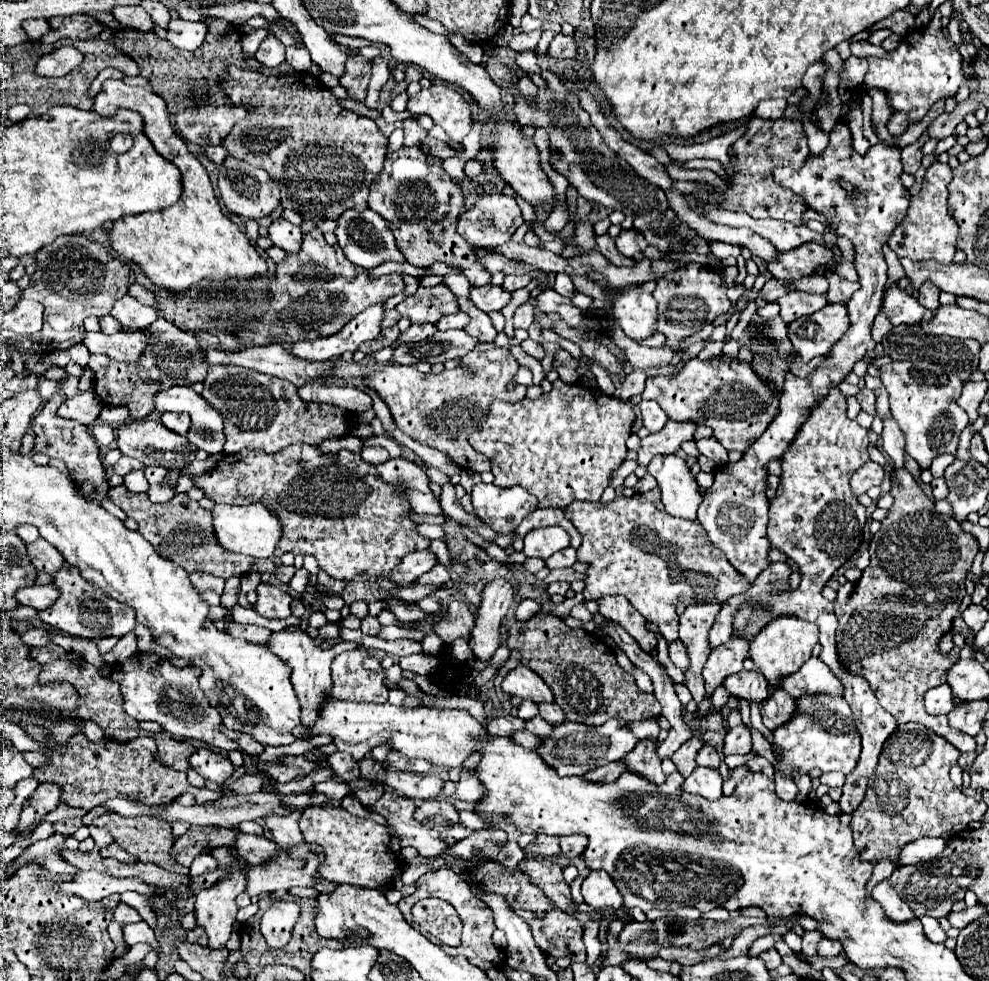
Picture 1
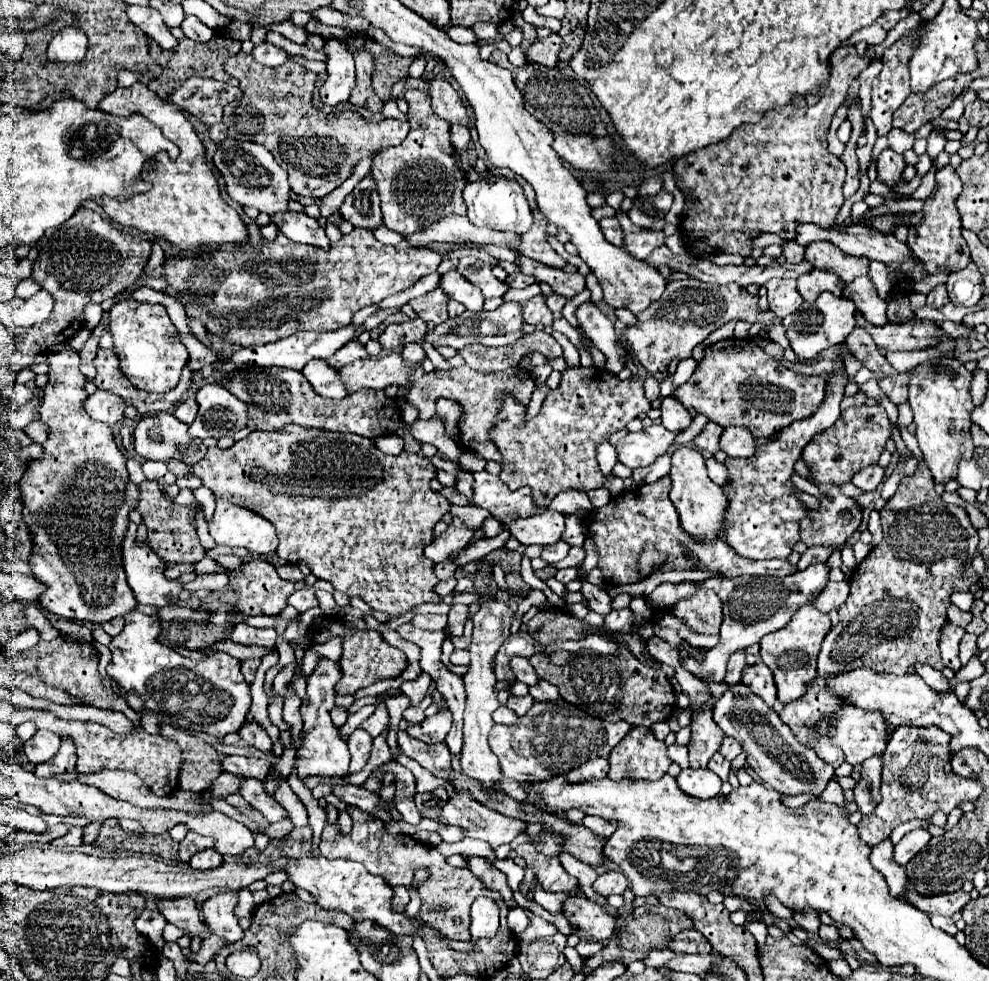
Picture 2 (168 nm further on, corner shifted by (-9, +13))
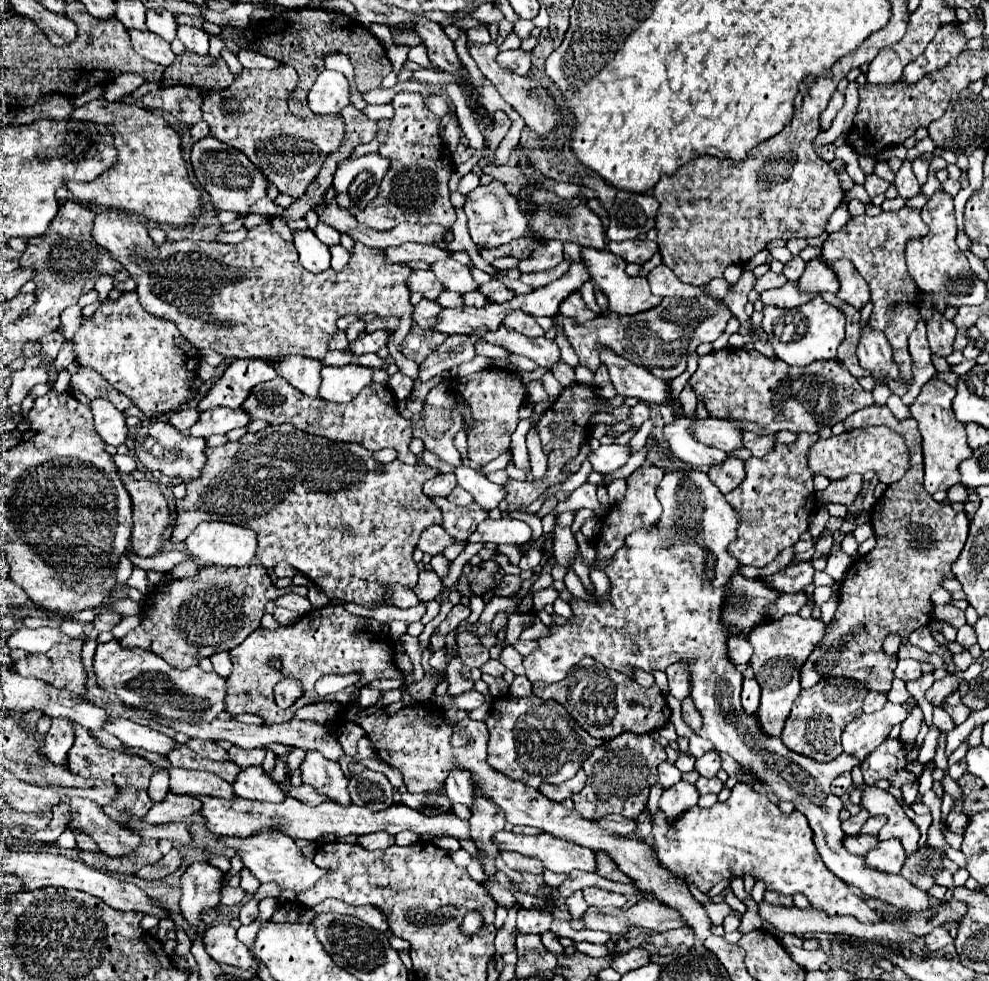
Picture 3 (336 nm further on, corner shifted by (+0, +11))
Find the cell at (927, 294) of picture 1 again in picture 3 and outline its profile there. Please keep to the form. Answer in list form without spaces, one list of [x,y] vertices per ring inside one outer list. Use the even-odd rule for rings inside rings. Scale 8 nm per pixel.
[[[932,307],[932,317],[928,319],[928,343],[932,353],[946,357],[952,353],[952,343],[956,337],[956,327],[948,321],[936,307]]]

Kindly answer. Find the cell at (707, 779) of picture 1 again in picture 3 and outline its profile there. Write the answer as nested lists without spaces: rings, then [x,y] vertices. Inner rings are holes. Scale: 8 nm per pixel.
[[[680,779],[676,785],[668,787],[662,797],[660,797],[660,809],[666,813],[666,817],[672,821],[676,819],[682,811],[694,807],[700,799],[698,787]]]

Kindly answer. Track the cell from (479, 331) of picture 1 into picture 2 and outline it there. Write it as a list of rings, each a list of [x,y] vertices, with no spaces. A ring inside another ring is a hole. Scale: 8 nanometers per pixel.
[[[449,271],[449,273],[441,275],[439,285],[447,293],[449,299],[463,303],[469,311],[481,311],[483,309],[485,299],[479,293],[479,289],[473,283],[469,283],[463,275],[459,275],[457,271]]]

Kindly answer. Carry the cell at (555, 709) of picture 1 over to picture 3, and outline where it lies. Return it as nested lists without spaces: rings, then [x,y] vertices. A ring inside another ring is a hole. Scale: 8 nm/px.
[[[516,677],[512,687],[510,687],[510,695],[514,695],[514,697],[528,697],[528,695],[532,695],[532,683],[526,677]]]

